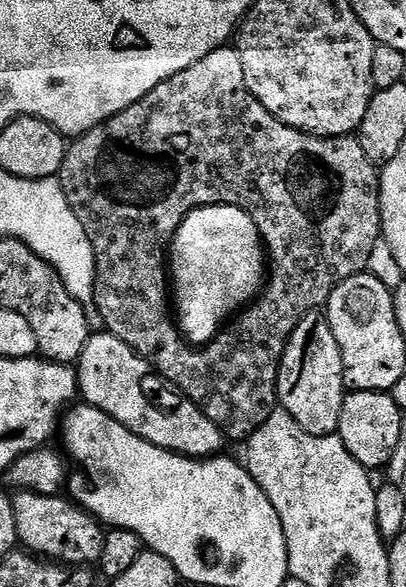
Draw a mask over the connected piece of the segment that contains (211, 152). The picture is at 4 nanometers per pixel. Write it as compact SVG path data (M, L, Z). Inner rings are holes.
M225 46L214 50L210 54L206 54L206 58L202 58L198 62L194 62L194 66L190 66L186 70L182 70L178 74L174 74L169 80L164 80L158 85L154 90L150 90L150 94L143 96L138 102L134 102L126 110L122 110L116 116L111 116L106 123L101 124L98 128L91 128L90 131L84 133L83 136L73 139L71 141L70 147L68 149L68 158L66 161L66 172L67 175L72 175L69 178L67 187L70 189L71 195L74 197L75 203L88 211L87 219L90 221L92 219L91 227L94 229L96 227L96 232L100 235L100 240L104 243L104 252L102 248L102 260L108 263L108 269L103 269L102 279L98 284L98 300L100 296L100 312L109 320L111 331L115 332L116 335L120 336L135 350L139 352L145 360L149 361L153 369L156 368L160 372L164 372L164 376L172 384L177 384L194 403L200 404L199 411L206 417L210 418L217 424L220 428L223 428L225 433L229 437L232 436L240 442L247 441L249 436L252 436L257 432L260 427L270 418L270 414L276 411L278 407L278 382L280 381L280 367L284 364L284 355L288 352L288 344L292 340L292 334L296 331L296 327L300 324L305 323L309 319L308 315L311 314L315 308L323 309L327 305L328 299L332 297L332 291L336 289L337 284L341 284L343 280L349 280L352 276L359 276L361 273L367 269L370 258L374 254L374 250L382 242L382 225L380 222L380 172L378 171L377 165L373 164L372 159L366 154L366 150L362 150L359 139L353 138L352 136L342 136L339 138L325 138L322 136L311 136L309 132L299 132L297 128L291 128L282 123L282 121L276 117L274 114L270 114L270 110L266 110L266 106L262 106L262 102L258 102L258 98L250 90L248 85L248 79L246 78L246 66L242 62L242 54L240 53L239 47L236 46ZM215 204L229 204L235 208L242 209L243 212L247 212L251 216L252 221L256 223L256 228L260 231L260 239L266 249L267 255L270 257L270 279L267 281L266 287L263 289L262 295L255 302L248 305L247 308L243 309L235 317L234 323L231 326L225 327L221 331L220 335L216 339L212 340L211 343L197 346L188 342L187 339L182 335L181 329L178 327L177 321L174 319L174 300L170 295L170 249L172 247L173 240L176 239L176 232L182 226L182 222L185 218L191 214L194 210L199 208L209 208Z

